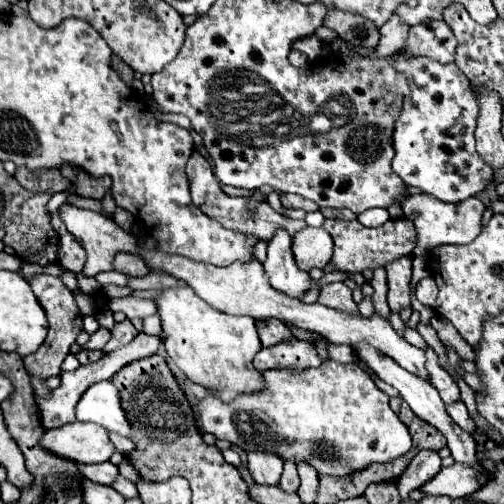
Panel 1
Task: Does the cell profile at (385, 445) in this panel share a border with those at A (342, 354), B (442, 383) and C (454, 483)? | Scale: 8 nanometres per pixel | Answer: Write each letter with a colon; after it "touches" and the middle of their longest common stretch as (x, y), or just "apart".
A: touches (343, 362)
B: apart
C: apart

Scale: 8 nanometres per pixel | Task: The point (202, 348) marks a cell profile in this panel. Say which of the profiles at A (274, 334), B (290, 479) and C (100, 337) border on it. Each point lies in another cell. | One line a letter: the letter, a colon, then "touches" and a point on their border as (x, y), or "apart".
A: touches (258, 333)
B: apart
C: apart

